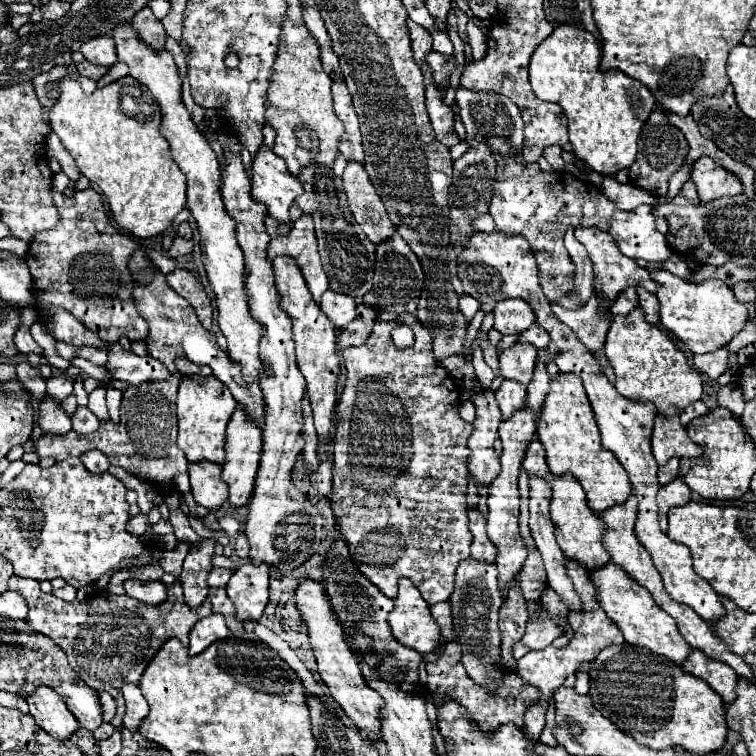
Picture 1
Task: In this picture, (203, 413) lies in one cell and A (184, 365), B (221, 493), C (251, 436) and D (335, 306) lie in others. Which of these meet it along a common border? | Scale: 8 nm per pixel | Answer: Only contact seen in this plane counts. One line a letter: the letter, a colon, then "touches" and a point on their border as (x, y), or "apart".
A: touches (198, 375)
B: touches (207, 461)
C: touches (225, 435)
D: apart

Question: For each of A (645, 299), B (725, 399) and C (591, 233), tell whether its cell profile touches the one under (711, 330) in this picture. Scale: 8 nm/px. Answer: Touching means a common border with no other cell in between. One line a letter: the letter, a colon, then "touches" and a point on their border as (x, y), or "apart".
A: touches (657, 300)
B: apart
C: touches (654, 282)

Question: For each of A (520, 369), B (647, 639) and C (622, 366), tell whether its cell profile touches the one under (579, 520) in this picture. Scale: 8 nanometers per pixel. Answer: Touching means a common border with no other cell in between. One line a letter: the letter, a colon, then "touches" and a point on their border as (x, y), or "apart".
A: apart
B: touches (600, 567)
C: apart

